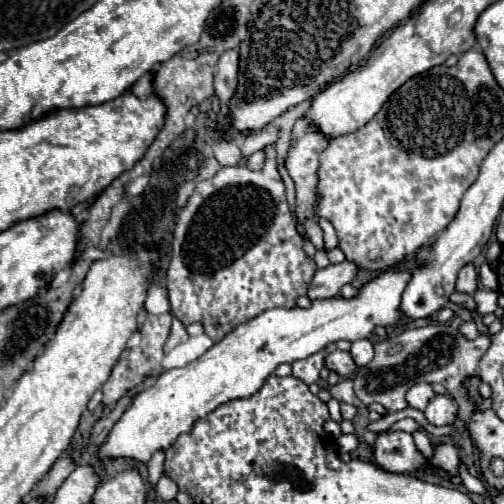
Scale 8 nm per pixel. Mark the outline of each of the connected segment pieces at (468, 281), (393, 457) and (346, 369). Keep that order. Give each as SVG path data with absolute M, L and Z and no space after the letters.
M465 265L465 267L459 271L455 291L467 293L467 295L475 295L475 291L477 291L477 271L475 271L473 265Z
M383 431L375 443L375 463L391 473L409 473L425 467L425 457L417 451L409 433Z
M339 349L329 351L329 355L325 359L325 367L329 371L335 371L339 377L351 377L357 371L357 365L355 365L351 353L349 351L339 351Z

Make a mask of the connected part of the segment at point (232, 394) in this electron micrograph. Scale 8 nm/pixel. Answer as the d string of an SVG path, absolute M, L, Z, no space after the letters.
M397 265L395 271L383 273L377 279L369 281L365 287L361 287L359 295L355 299L343 299L343 297L333 297L333 299L323 299L323 301L313 301L313 305L309 309L269 309L265 313L261 313L259 317L235 327L223 341L219 341L217 345L213 345L203 357L195 359L193 363L179 367L179 369L171 369L165 371L153 387L147 387L145 391L137 393L131 407L123 413L123 417L115 423L115 427L109 433L109 439L101 445L99 455L101 457L131 457L137 461L147 463L151 459L151 455L157 449L167 449L171 447L171 443L181 435L191 431L193 423L199 417L205 417L207 413L211 413L213 409L217 409L219 405L231 401L231 399L241 399L241 397L251 397L253 393L257 393L263 385L263 381L281 365L281 363L293 363L299 359L305 359L333 343L337 343L339 339L347 339L347 341L357 341L357 339L365 339L373 333L373 329L377 325L389 327L395 325L401 317L401 311L397 311L399 303L401 303L401 291L405 289L405 283L409 281L409 265Z

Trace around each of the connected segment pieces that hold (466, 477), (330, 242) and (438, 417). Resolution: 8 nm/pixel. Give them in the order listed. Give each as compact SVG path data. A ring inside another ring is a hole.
M463 462L459 465L459 475L467 491L471 491L471 493L481 493L481 495L489 495L487 487L485 487L479 479L475 479L475 477L471 476L468 472L467 466Z
M319 218L318 223L323 230L325 249L336 248L338 246L338 237L332 224L325 218Z
M447 393L447 395L435 395L427 409L425 409L425 417L429 423L441 427L441 425L449 425L455 421L457 417L457 403L455 399Z

